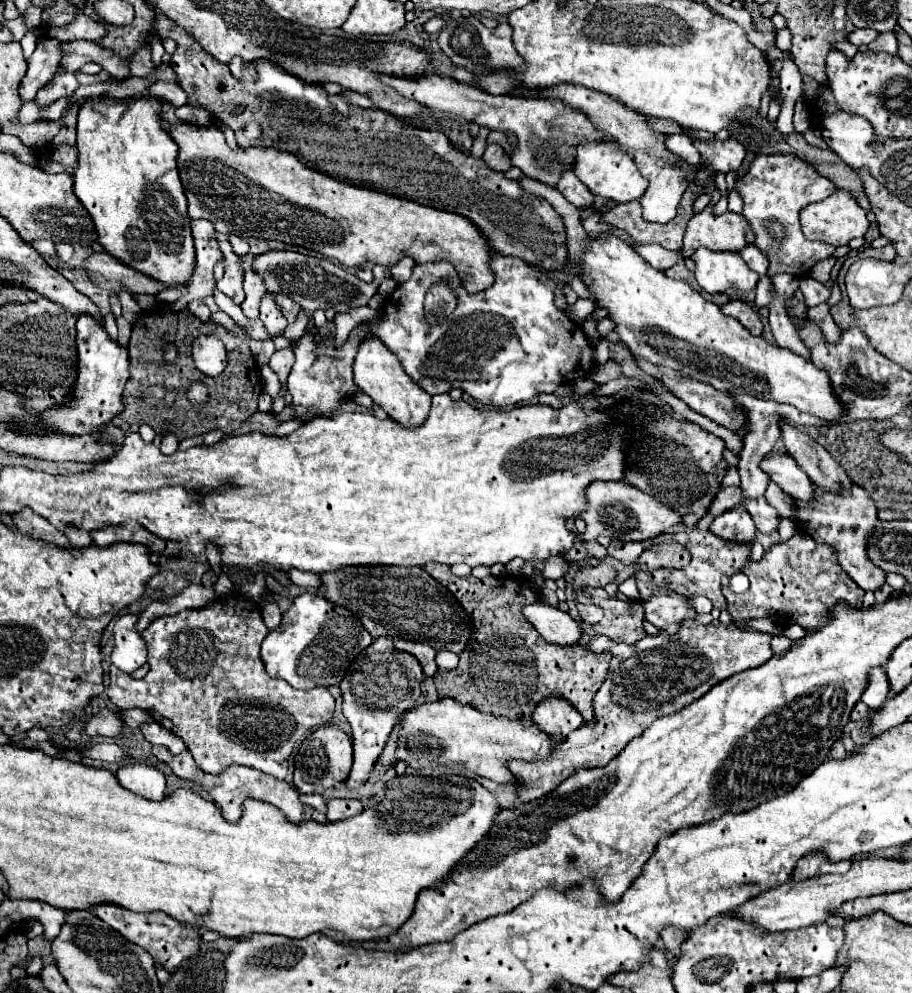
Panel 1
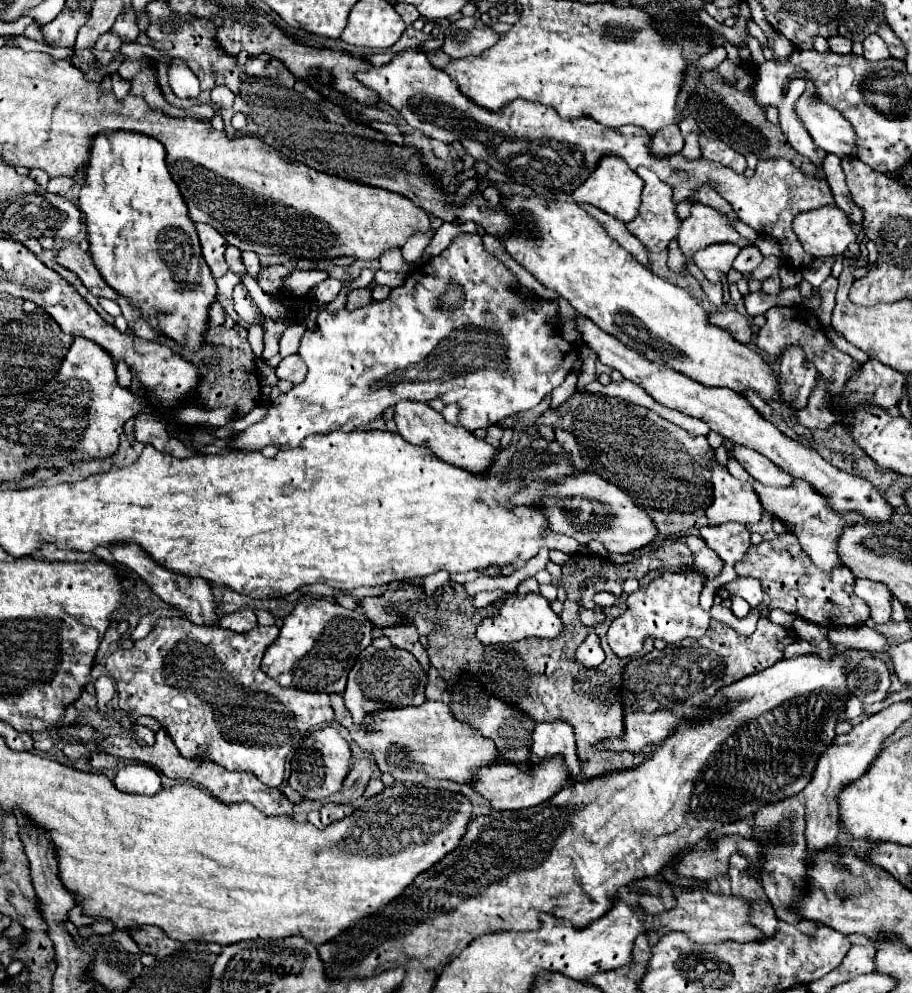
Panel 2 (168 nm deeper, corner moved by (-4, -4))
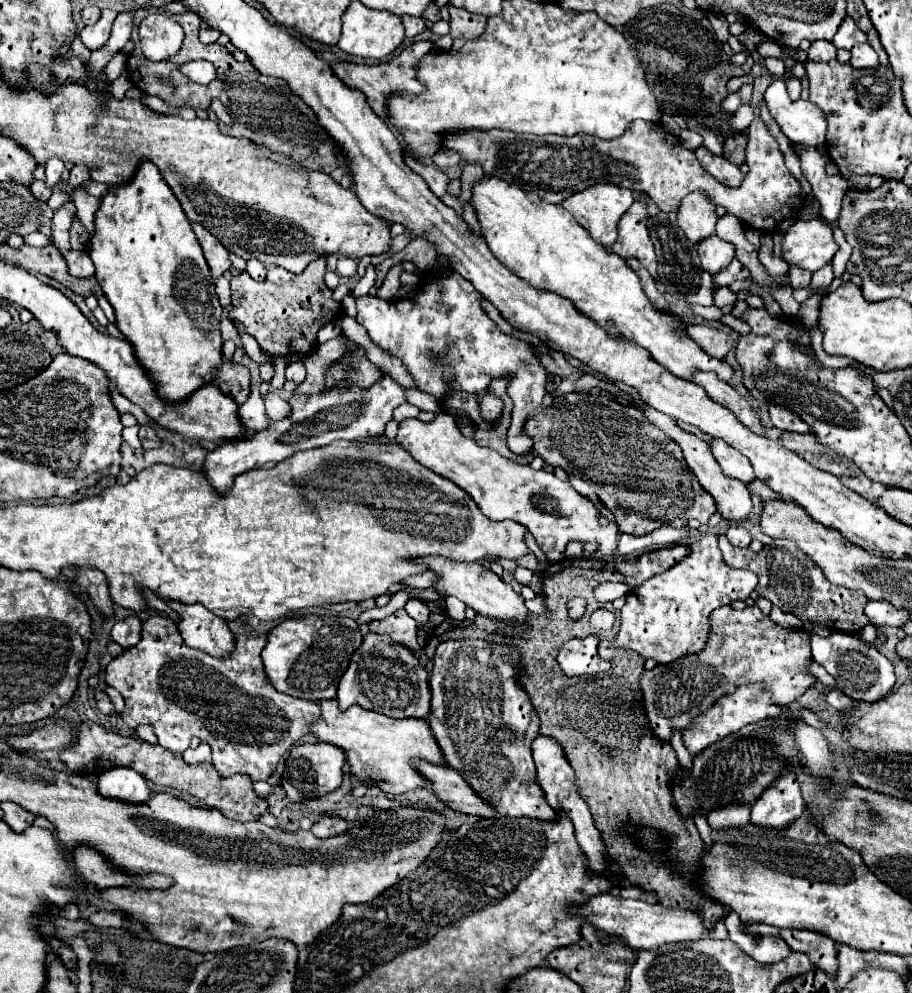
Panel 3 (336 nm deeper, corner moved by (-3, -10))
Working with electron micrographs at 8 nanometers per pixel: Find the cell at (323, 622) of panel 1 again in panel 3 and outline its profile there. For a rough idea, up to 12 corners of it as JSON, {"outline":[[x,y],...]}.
{"outline":[[339,615],[289,617],[261,657],[281,693],[335,699],[363,635]]}

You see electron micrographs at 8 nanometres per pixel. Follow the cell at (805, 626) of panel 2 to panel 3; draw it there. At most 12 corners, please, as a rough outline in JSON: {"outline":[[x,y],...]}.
{"outline":[[855,633],[811,635],[817,661],[853,701],[895,685],[893,663]]}

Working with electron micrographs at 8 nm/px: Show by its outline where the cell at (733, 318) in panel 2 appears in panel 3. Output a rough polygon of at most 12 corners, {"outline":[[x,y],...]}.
{"outline":[[687,325],[687,335],[715,359],[735,347],[729,335],[707,325]]}

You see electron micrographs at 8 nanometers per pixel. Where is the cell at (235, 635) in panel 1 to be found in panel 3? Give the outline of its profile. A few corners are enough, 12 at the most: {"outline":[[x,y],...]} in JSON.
{"outline":[[153,615],[105,667],[127,727],[267,781],[319,717],[279,693],[265,637],[185,647]]}

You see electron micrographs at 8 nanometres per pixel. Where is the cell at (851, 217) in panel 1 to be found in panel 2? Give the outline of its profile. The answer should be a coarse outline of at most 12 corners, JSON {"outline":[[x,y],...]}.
{"outline":[[836,205],[804,211],[792,227],[812,257],[858,241]]}

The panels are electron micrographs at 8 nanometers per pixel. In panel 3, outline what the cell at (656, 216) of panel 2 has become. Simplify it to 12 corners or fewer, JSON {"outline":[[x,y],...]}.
{"outline":[[645,203],[619,219],[611,247],[621,259],[639,259],[657,279],[657,257],[647,235]]}

